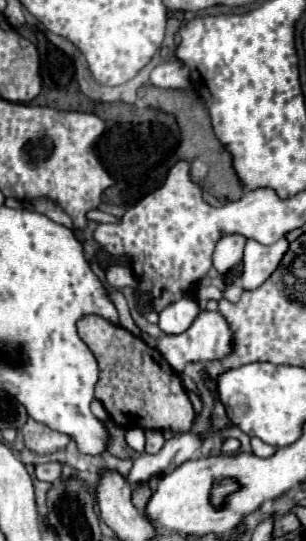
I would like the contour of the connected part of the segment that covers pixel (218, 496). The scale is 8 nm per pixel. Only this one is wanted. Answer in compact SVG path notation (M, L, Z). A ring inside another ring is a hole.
M231 477L221 479L221 481L213 483L209 501L211 501L213 507L221 507L221 505L225 505L225 499L227 499L229 495L233 495L235 491L239 491L239 483L237 483L235 479L231 479Z

